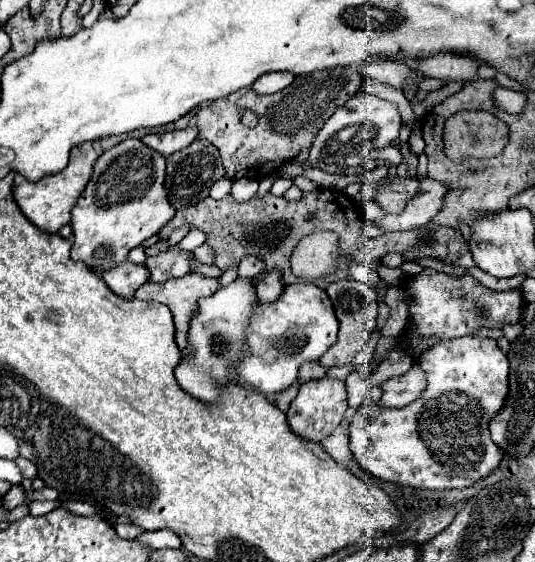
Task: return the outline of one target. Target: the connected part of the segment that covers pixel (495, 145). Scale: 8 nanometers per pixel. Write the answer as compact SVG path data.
M459 112L445 124L445 154L451 160L491 158L507 144L507 124L491 112Z

